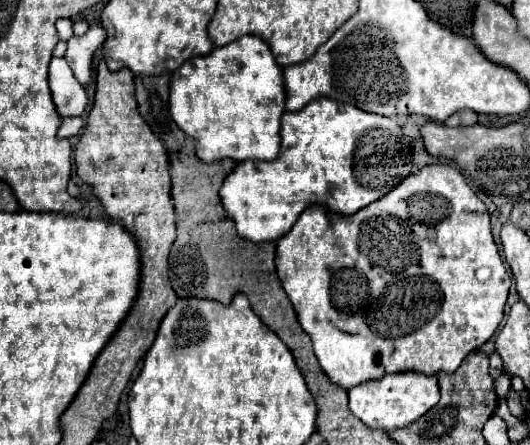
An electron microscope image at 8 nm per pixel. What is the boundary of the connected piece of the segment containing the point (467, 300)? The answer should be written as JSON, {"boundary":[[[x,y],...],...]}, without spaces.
{"boundary":[[[431,164],[421,168],[419,172],[407,176],[395,190],[391,190],[387,196],[379,198],[377,202],[365,206],[353,216],[341,216],[341,214],[329,214],[321,206],[309,206],[299,220],[293,224],[293,228],[277,240],[277,254],[275,254],[275,266],[281,280],[283,290],[287,292],[297,320],[301,328],[309,334],[313,342],[313,352],[323,368],[323,372],[329,376],[331,382],[353,388],[367,380],[377,380],[385,374],[397,374],[397,372],[421,372],[421,374],[437,374],[437,372],[455,372],[463,358],[483,346],[499,328],[503,320],[503,308],[509,296],[511,278],[505,270],[505,264],[499,256],[497,244],[493,242],[491,224],[489,224],[489,212],[487,206],[481,202],[481,198],[471,190],[471,186],[465,182],[463,174],[449,164]]]}

